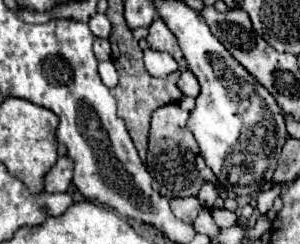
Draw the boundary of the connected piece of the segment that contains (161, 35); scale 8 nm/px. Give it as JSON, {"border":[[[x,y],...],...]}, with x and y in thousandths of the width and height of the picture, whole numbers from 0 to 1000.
{"border":[[[520,74],[520,82],[500,98],[487,164],[493,164],[493,189],[500,189],[507,205],[547,205],[547,213],[560,213],[580,246],[593,246],[593,254],[607,246],[607,205],[600,205],[600,189],[593,189],[593,164],[587,164],[587,148],[560,123],[560,107],[547,98],[547,82]]]}

